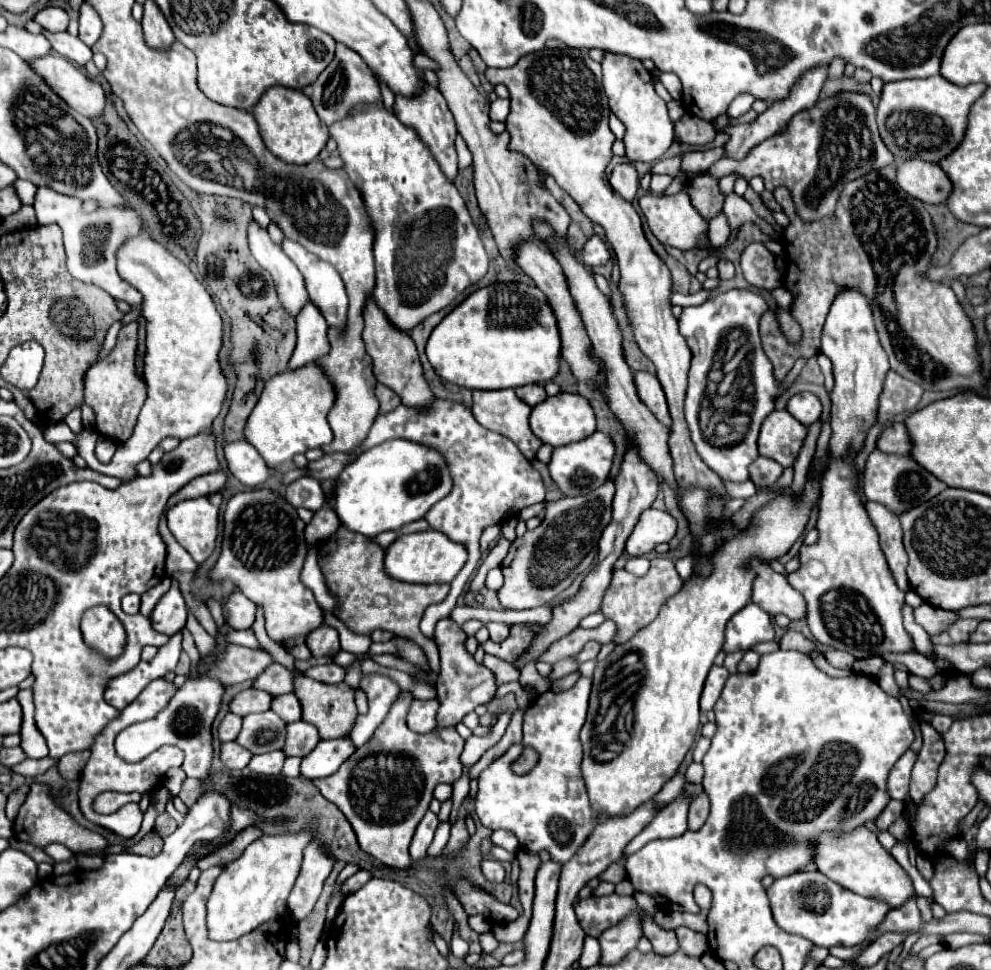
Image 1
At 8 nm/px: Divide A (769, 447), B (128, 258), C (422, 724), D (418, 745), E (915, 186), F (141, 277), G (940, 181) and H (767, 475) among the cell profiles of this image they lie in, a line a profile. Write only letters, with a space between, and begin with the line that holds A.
A
B F
C
D
E G
H

